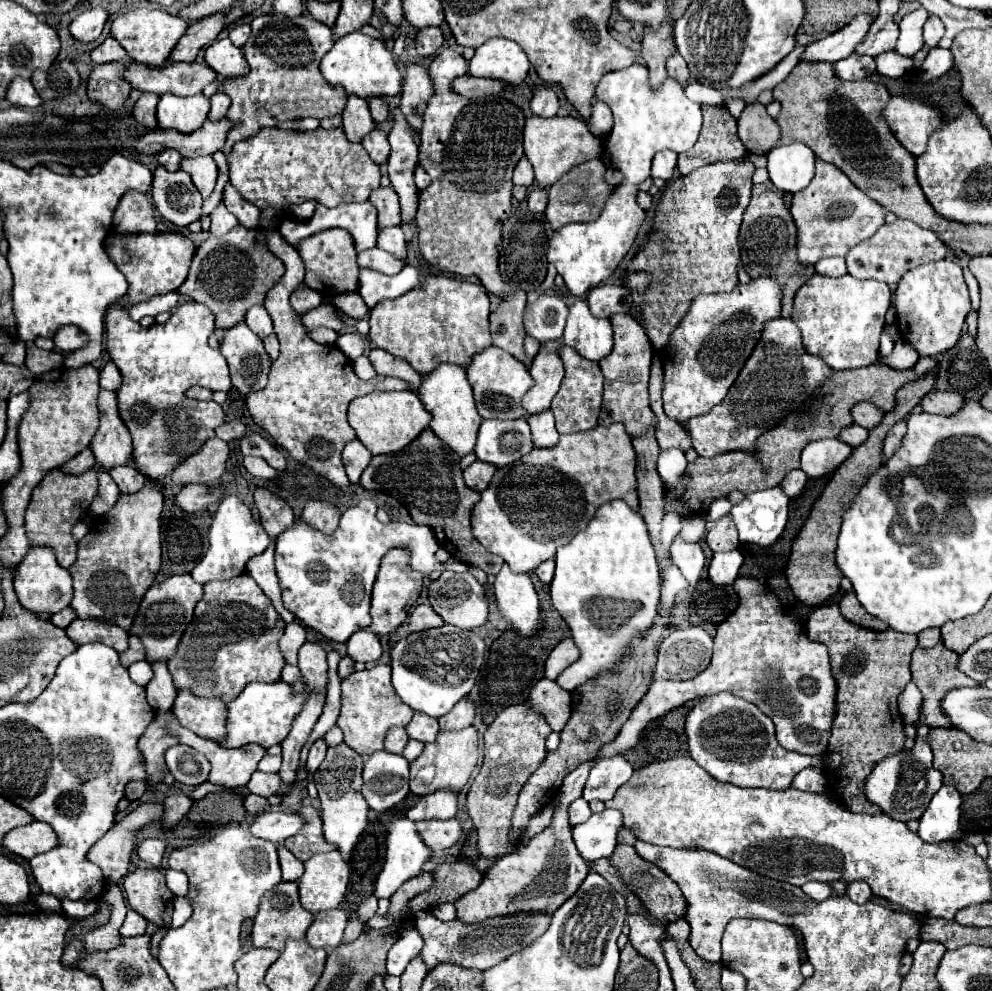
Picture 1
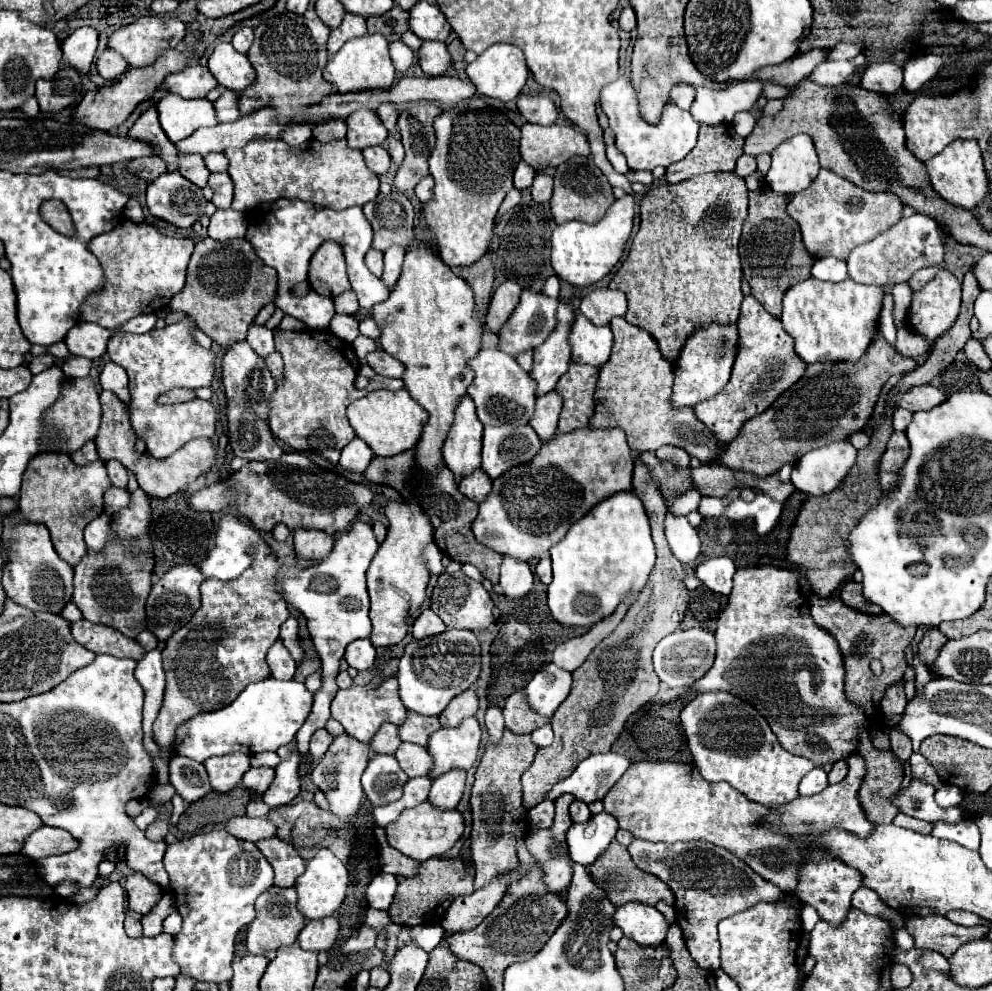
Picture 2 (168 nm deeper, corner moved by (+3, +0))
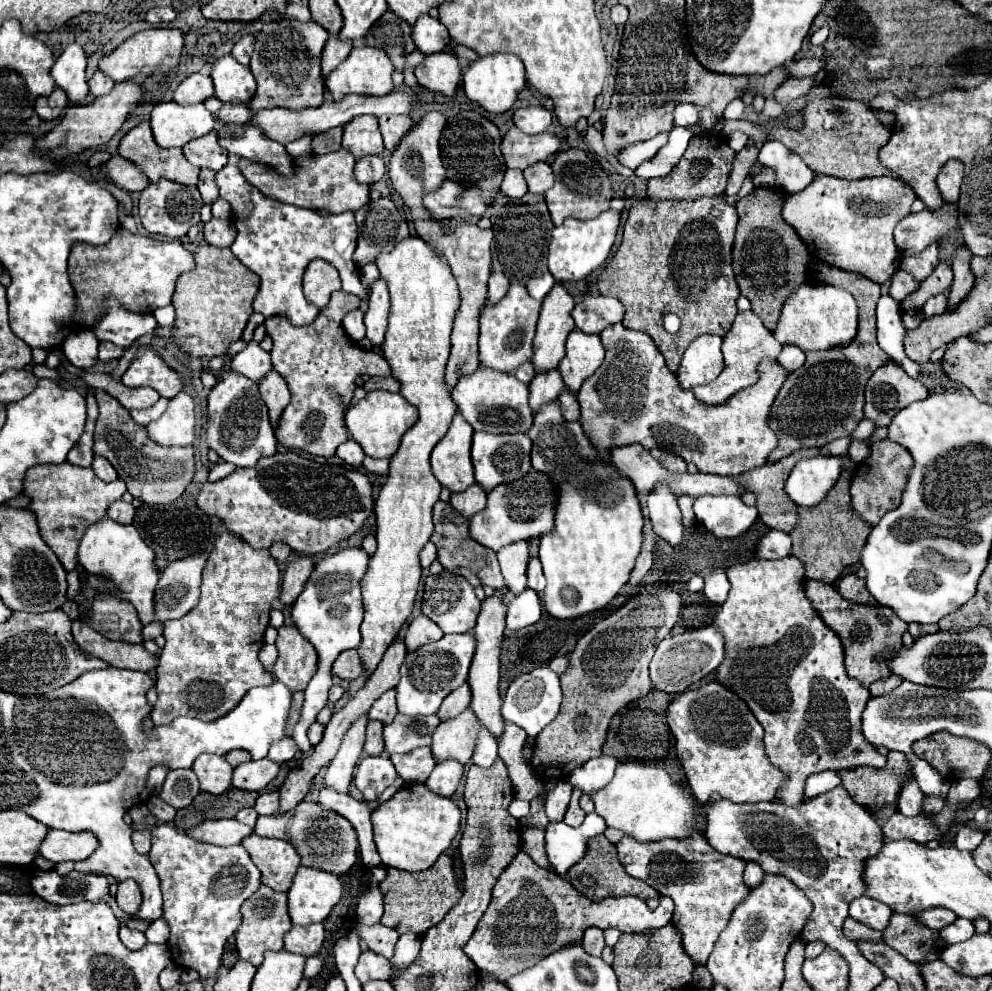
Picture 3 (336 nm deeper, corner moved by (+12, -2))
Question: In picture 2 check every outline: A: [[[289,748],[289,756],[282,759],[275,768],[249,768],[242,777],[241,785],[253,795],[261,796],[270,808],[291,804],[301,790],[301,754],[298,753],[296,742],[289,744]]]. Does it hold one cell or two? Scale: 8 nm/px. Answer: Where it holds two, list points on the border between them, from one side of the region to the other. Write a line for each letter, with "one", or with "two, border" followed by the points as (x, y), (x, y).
A: two, border (274, 768), (273, 780), (261, 795)

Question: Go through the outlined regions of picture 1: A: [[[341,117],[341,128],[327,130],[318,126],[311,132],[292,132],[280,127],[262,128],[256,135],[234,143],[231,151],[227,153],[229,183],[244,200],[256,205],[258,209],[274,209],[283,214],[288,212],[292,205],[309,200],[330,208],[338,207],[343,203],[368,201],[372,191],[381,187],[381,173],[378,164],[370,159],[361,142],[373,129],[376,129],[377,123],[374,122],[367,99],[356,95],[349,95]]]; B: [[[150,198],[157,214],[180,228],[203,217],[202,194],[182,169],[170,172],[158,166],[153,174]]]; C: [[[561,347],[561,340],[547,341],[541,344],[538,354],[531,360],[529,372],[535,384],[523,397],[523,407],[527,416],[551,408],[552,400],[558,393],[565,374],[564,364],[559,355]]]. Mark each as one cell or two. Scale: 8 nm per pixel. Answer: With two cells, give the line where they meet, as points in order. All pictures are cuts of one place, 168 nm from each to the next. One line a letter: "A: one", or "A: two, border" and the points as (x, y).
A: two, border (341, 128), (351, 142), (360, 142)
B: one
C: one

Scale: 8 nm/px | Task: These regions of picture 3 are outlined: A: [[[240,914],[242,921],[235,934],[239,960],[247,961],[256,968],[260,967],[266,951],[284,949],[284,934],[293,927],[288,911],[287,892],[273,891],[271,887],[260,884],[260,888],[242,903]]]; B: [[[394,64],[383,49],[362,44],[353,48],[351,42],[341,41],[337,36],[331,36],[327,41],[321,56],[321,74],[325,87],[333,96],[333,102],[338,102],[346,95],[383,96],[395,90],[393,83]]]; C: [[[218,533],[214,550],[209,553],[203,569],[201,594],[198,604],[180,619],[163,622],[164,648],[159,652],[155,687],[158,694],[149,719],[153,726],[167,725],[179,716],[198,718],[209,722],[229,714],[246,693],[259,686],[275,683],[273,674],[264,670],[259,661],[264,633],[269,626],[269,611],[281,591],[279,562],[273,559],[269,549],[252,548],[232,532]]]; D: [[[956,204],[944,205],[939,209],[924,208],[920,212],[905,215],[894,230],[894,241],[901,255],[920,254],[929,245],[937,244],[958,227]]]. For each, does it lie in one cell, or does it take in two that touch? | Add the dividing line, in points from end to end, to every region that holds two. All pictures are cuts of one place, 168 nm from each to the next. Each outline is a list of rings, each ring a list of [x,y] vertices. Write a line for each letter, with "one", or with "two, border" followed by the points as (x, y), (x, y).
A: one
B: two, border (352, 47), (345, 58), (325, 80)
C: one
D: one

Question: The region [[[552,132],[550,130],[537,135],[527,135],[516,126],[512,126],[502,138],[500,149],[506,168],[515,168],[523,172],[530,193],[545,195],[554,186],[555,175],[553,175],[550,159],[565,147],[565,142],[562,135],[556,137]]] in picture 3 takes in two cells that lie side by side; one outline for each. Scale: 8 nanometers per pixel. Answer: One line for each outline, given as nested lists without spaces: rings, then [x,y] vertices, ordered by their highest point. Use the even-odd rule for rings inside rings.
[[[516,126],[507,131],[500,145],[506,168],[522,172],[540,161],[550,161],[555,153],[565,147],[564,137],[552,135],[552,130],[537,135],[527,135]]]
[[[540,161],[523,171],[528,191],[533,194],[544,194],[554,186],[551,161]]]

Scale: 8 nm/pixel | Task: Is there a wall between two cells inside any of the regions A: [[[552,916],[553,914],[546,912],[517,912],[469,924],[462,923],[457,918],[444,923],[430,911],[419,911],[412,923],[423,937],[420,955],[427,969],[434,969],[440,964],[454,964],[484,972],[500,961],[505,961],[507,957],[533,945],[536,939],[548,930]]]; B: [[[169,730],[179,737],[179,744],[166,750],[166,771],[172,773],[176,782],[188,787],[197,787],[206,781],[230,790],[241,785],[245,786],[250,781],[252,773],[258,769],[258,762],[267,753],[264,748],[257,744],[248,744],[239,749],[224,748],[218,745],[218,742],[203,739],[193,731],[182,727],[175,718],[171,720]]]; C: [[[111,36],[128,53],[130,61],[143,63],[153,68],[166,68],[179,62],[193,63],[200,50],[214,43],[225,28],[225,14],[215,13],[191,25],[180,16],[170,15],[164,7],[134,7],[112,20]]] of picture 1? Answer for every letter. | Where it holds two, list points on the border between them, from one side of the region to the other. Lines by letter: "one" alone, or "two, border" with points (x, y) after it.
A: one
B: two, border (179, 744), (185, 743), (203, 755), (210, 765), (208, 780)
C: two, border (189, 25), (171, 49), (167, 59), (159, 66)

